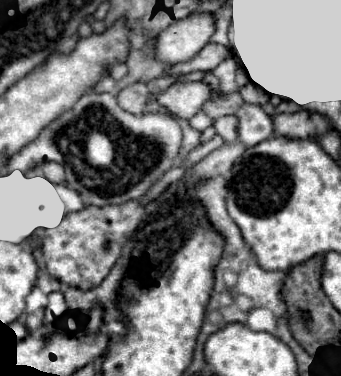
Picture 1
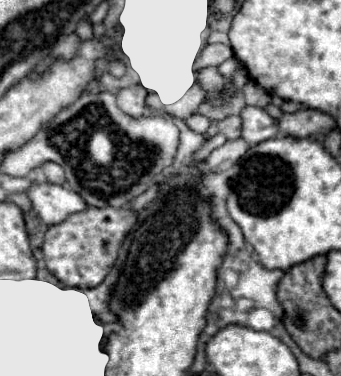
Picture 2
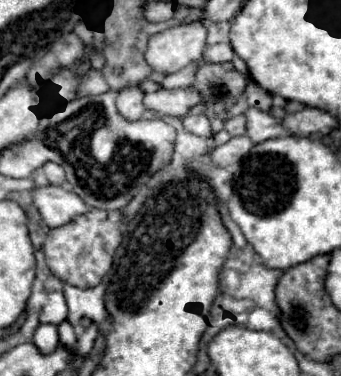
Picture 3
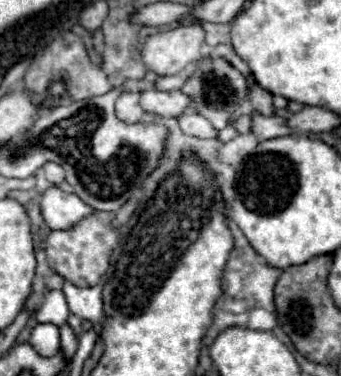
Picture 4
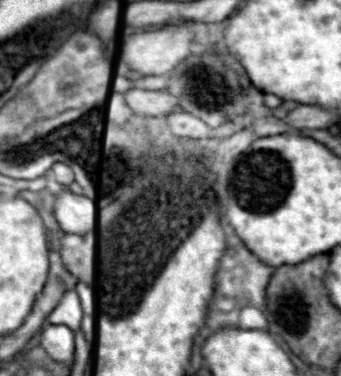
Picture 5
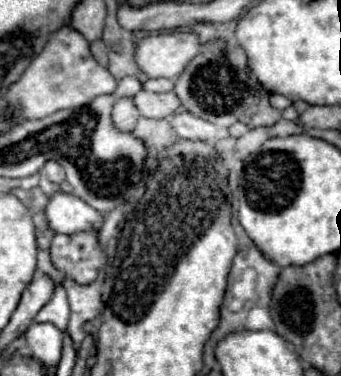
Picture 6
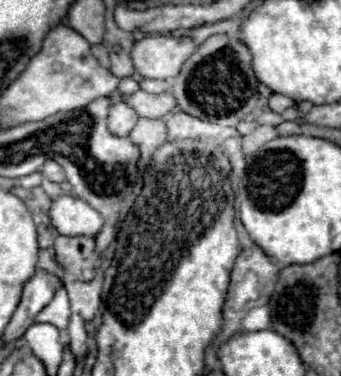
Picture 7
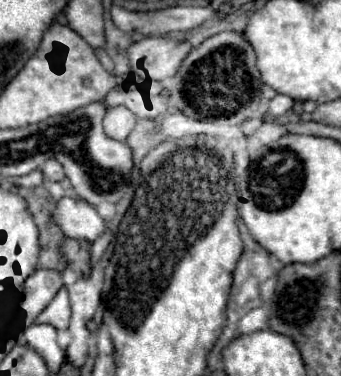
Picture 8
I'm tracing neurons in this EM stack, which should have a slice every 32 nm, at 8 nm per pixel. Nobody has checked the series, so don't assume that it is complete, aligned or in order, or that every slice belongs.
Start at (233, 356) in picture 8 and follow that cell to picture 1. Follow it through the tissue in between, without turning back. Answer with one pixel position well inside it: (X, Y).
(253, 364)

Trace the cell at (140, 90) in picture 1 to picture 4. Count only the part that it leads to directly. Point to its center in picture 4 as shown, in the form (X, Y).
(128, 110)

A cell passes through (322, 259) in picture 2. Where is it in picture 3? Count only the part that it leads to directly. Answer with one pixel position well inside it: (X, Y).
(299, 293)

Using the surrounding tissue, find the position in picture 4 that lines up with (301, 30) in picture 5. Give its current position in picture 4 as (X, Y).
(306, 31)

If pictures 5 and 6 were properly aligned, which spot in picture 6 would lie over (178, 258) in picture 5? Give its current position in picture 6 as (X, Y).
(189, 259)

